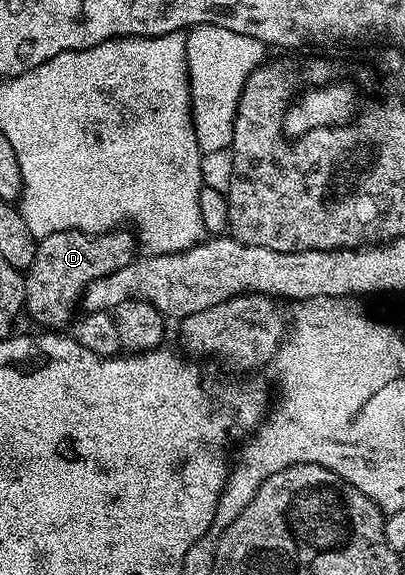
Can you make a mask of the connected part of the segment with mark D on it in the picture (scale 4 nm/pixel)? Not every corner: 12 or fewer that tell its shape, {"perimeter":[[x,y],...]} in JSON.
{"perimeter":[[135,235],[44,236],[25,313],[69,327],[86,286],[136,257]]}

